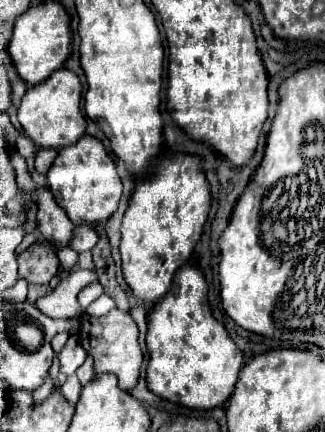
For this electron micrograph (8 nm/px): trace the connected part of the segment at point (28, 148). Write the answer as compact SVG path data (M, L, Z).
M22 135L22 137L18 139L16 149L18 149L18 153L20 153L20 157L22 157L22 159L28 159L28 157L34 157L34 155L36 155L34 143L32 143L32 141L30 141L26 135Z

